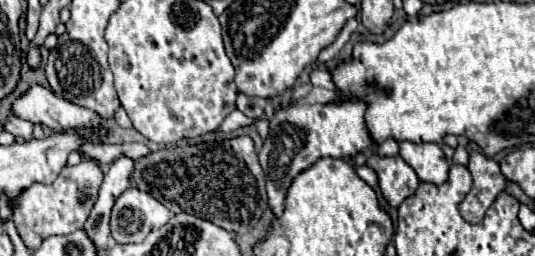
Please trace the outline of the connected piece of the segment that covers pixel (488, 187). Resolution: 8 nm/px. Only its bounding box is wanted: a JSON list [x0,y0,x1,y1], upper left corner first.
[459,152,505,224]

